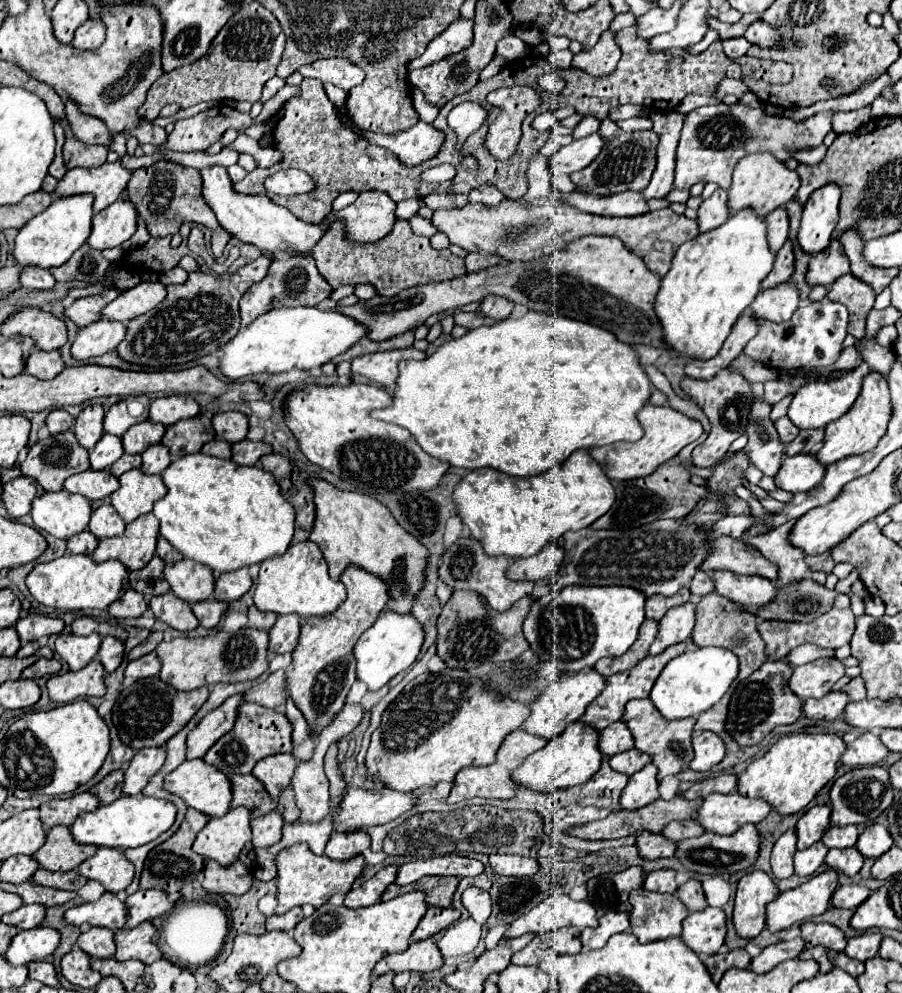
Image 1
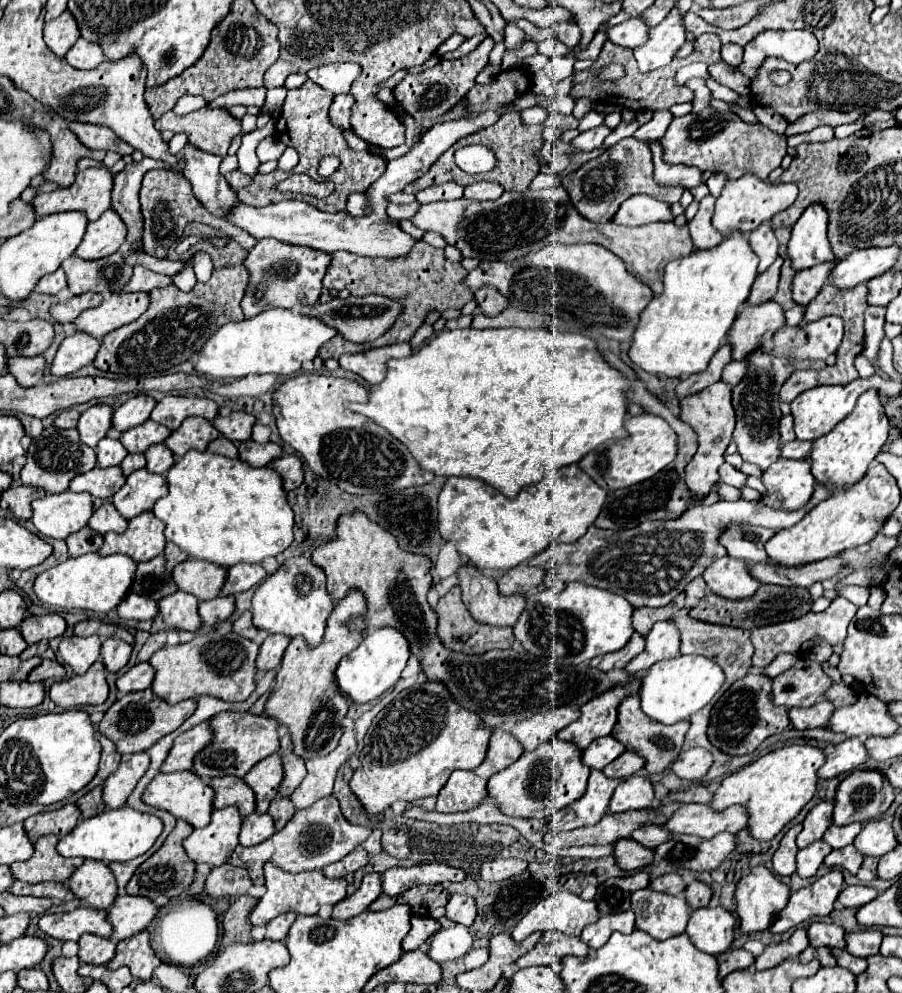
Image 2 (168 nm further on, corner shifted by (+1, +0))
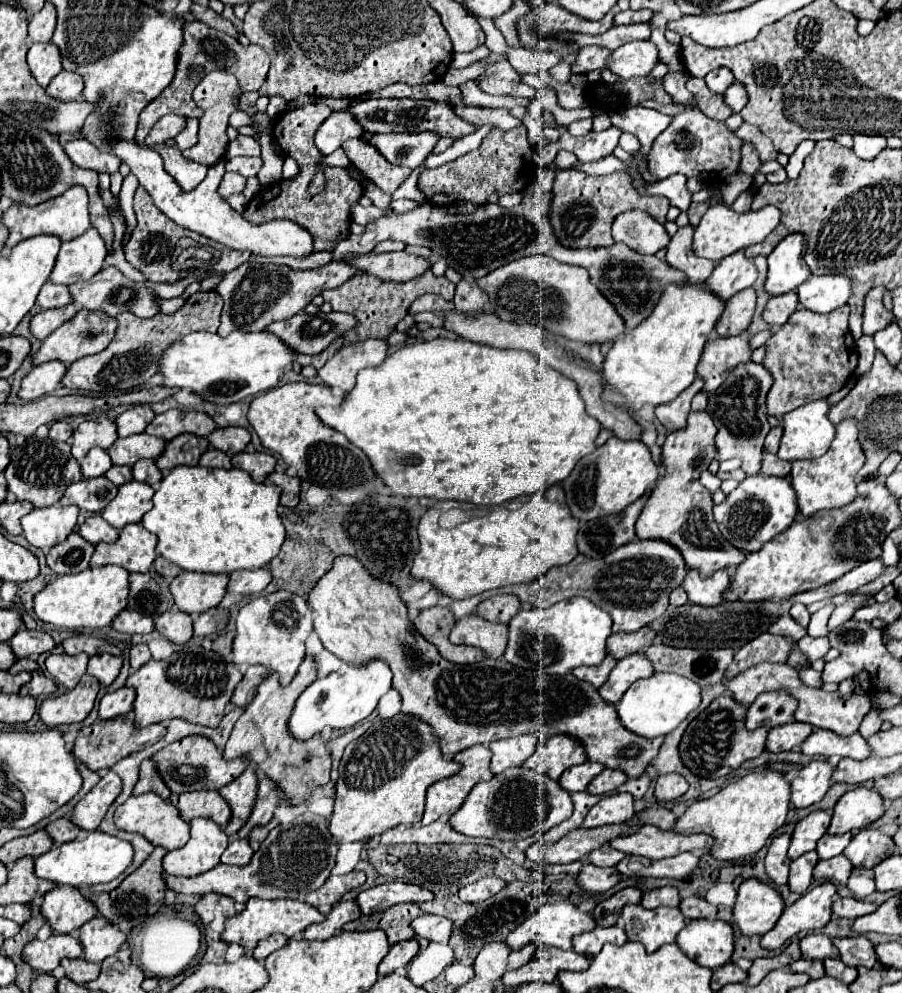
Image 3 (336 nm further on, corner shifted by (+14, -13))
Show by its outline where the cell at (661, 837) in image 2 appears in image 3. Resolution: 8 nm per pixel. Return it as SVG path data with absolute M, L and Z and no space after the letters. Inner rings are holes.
M602 846L598 850L594 850L594 854L588 854L586 862L590 864L596 864L596 866L616 866L622 858L626 858L628 854L620 852L620 850L614 850L612 846Z

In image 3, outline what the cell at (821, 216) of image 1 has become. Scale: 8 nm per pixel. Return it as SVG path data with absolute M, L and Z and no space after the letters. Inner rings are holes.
M794 232L772 250L768 256L768 278L764 284L770 296L792 292L812 276L810 268L804 264L804 246L804 234Z

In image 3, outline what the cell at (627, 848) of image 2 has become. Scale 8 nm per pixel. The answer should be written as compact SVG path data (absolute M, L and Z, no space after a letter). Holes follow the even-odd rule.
M584 864L576 878L578 886L588 892L606 892L620 882L616 868L600 868L594 864Z

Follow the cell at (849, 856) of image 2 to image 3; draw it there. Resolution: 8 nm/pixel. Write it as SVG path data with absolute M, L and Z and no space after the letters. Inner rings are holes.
M836 856L830 860L820 860L814 868L814 880L834 880L840 884L848 882L852 864L846 856Z

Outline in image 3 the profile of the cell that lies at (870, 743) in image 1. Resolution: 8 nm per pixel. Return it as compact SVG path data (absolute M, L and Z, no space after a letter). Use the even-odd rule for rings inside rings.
M814 760L806 764L798 776L792 780L792 806L806 808L820 802L832 786L834 766L826 760Z

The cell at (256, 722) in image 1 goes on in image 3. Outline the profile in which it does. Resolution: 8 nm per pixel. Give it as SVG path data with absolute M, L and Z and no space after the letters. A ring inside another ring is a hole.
M186 736L162 748L158 756L154 756L154 760L158 764L160 776L164 778L166 786L176 794L190 792L190 790L220 790L222 786L236 780L250 764L246 756L240 756L236 760L226 760L222 750L210 738L204 736Z

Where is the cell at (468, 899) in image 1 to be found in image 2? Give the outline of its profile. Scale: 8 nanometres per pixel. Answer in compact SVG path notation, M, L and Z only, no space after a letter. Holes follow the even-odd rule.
M451 895L445 905L445 917L453 923L469 927L477 917L475 901L469 895Z

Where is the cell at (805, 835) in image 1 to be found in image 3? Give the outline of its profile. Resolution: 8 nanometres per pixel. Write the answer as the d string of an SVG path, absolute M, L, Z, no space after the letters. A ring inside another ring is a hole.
M816 810L802 818L796 824L796 830L792 834L792 842L788 848L788 858L796 860L804 852L810 852L816 848L816 842L826 834L830 824L830 814L824 810Z

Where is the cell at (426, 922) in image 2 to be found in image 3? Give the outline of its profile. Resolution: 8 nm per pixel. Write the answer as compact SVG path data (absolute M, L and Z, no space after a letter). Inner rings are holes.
M416 940L396 942L396 944L390 948L388 956L380 962L380 968L378 968L380 976L390 974L390 972L394 972L394 970L398 970L398 968L404 968L404 966L416 956L416 952L418 952L418 942L416 942Z

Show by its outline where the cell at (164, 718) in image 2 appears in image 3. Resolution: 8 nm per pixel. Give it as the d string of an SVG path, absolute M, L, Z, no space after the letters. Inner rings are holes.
M128 712L128 714L122 714L118 718L112 718L112 720L96 720L92 726L84 726L76 738L76 744L74 744L74 750L72 754L76 756L76 760L80 762L86 762L86 766L90 770L102 770L102 768L112 768L116 762L120 762L122 758L126 758L128 754L132 752L138 752L158 740L162 740L166 734L166 728L162 724L152 724L148 728L136 728L134 726L134 712ZM90 736L100 736L100 746L98 748L88 748L88 738Z

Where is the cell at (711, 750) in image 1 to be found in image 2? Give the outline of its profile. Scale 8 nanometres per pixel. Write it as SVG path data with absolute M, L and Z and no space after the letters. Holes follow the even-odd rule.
M693 747L693 749L685 749L679 753L679 759L675 759L671 765L671 771L679 779L695 781L709 771L711 763L713 763L713 757L709 751L705 751L701 747Z

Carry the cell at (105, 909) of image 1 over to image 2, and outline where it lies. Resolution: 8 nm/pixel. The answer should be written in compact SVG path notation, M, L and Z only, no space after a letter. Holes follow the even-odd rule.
M79 907L71 913L43 915L39 919L39 929L59 941L79 941L79 937L85 933L111 937L113 931L111 923L107 921L107 913L91 907Z

